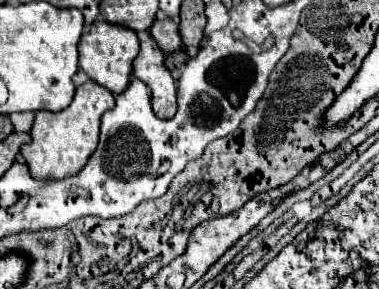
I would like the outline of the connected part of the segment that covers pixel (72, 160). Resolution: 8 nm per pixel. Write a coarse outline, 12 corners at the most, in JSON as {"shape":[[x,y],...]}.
{"shape":[[89,80],[37,112],[21,146],[37,180],[79,174],[113,94]]}

